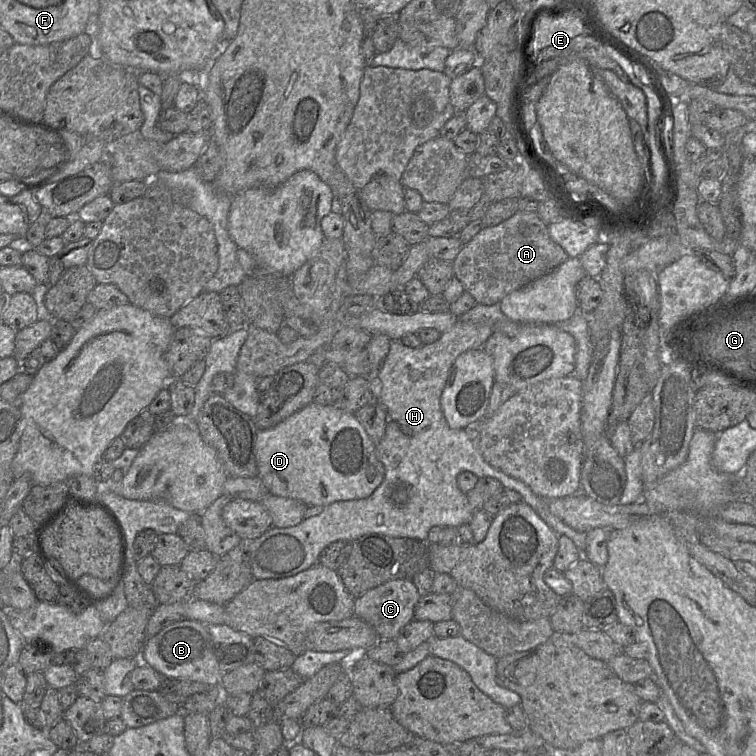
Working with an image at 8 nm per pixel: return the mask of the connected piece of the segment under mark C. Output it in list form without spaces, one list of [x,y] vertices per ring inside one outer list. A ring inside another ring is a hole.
[[[410,580],[388,581],[355,598],[354,617],[372,626],[380,640],[394,640],[404,626],[414,620],[414,608],[420,597]]]

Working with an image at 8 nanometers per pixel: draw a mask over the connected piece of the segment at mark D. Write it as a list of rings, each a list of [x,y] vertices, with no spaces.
[[[312,402],[276,426],[269,429],[257,430],[255,456],[258,468],[258,477],[267,489],[267,493],[285,498],[293,498],[303,502],[307,506],[328,506],[338,501],[363,499],[369,497],[382,483],[384,478],[384,467],[377,458],[376,449],[377,443],[369,437],[354,414],[346,413],[335,405],[319,405]]]

